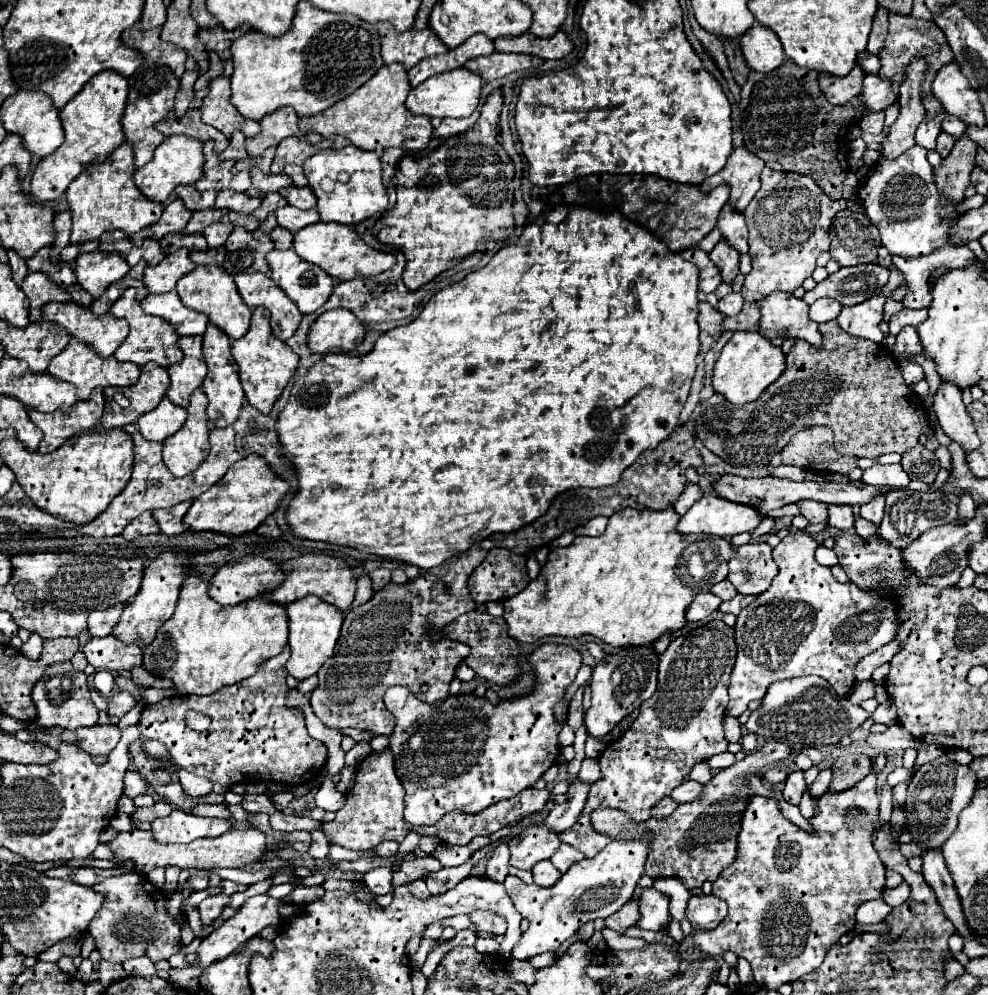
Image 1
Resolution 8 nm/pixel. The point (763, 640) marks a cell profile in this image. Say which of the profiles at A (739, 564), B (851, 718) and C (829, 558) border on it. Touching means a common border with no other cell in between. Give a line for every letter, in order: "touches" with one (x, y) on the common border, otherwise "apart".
A: touches (774, 577)
B: touches (811, 674)
C: touches (818, 561)

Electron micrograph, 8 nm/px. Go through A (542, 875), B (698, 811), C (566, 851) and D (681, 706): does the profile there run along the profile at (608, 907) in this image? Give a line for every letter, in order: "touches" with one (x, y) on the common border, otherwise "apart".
A: touches (547, 887)
B: touches (638, 839)
C: touches (573, 863)
D: touches (597, 852)

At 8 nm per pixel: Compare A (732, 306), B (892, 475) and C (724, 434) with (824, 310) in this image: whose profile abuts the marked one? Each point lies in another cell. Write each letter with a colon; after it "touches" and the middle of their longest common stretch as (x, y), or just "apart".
A: apart
B: apart
C: touches (827, 321)

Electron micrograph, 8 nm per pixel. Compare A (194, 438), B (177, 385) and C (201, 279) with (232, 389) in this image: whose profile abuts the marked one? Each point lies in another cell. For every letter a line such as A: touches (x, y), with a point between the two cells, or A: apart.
A: touches (207, 404)
B: touches (205, 361)
C: touches (221, 329)

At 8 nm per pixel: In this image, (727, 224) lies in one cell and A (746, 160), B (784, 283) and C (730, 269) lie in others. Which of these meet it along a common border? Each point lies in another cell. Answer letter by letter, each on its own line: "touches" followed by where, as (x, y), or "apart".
A: touches (733, 208)
B: touches (748, 231)
C: touches (731, 245)

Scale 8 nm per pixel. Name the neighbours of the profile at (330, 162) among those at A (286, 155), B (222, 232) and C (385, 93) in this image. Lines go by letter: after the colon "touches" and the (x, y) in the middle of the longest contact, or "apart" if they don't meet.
A: touches (315, 153)
B: apart
C: touches (361, 148)

